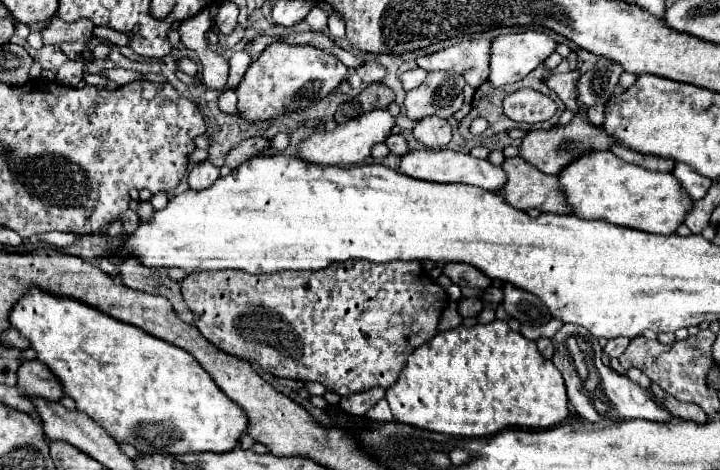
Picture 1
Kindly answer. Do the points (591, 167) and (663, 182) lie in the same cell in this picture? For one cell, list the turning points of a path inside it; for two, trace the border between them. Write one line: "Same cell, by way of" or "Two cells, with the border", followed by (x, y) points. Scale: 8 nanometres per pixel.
Same cell, by way of (592, 160), (598, 165)

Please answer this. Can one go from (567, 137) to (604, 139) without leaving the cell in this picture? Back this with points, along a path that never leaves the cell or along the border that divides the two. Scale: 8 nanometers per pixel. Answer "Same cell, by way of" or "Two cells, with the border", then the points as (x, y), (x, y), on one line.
Same cell, by way of (585, 139)

